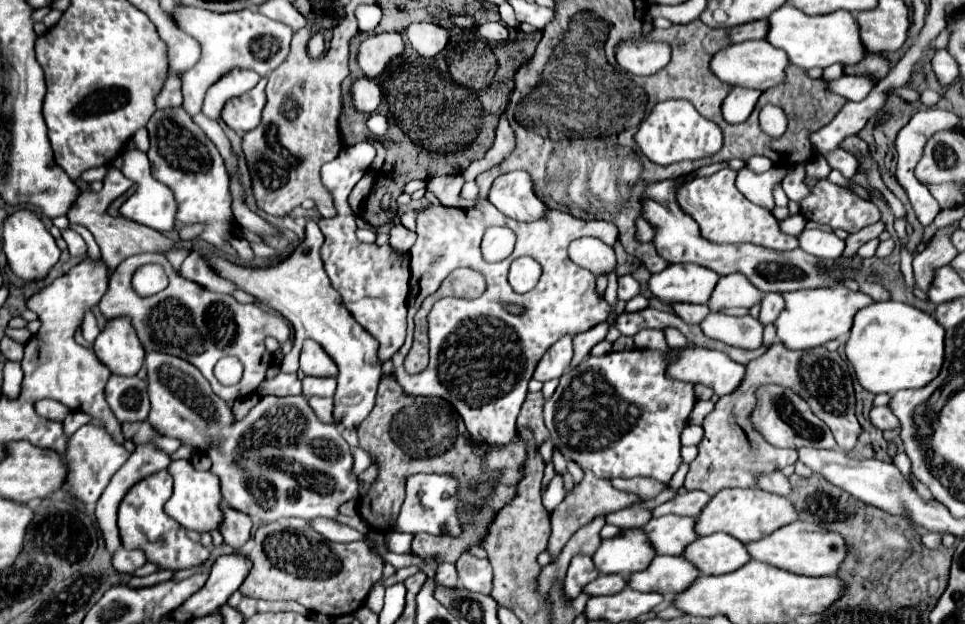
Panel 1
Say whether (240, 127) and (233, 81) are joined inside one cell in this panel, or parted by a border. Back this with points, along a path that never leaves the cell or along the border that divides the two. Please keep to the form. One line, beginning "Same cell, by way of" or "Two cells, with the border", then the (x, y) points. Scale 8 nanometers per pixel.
Two cells, with the border (220, 121), (220, 114), (225, 103), (233, 97), (239, 97), (239, 95), (244, 95), (247, 91), (254, 89), (260, 78)

